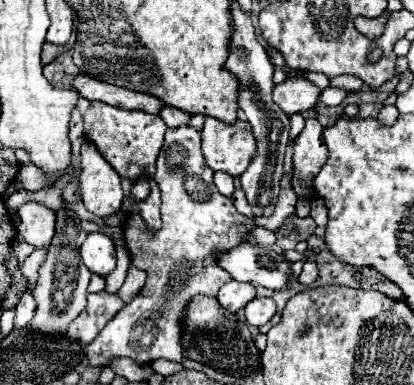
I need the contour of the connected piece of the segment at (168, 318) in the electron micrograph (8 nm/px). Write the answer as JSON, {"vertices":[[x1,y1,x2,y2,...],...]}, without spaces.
{"vertices":[[187,124,165,132,155,180,161,190,161,228,155,234,135,234,131,220,123,226,131,264,147,272,147,284,87,346,91,366,105,368,115,358,131,358,137,364,151,364,157,358,181,362,181,326,187,302,195,294,217,296,219,288,231,280,225,270,211,264,211,254,215,250,231,250,243,242,247,230,253,230,253,236,263,246,273,246,279,238,271,230,253,228,253,220,239,214,231,198,219,194,213,184,213,170,203,162,199,132]]}

